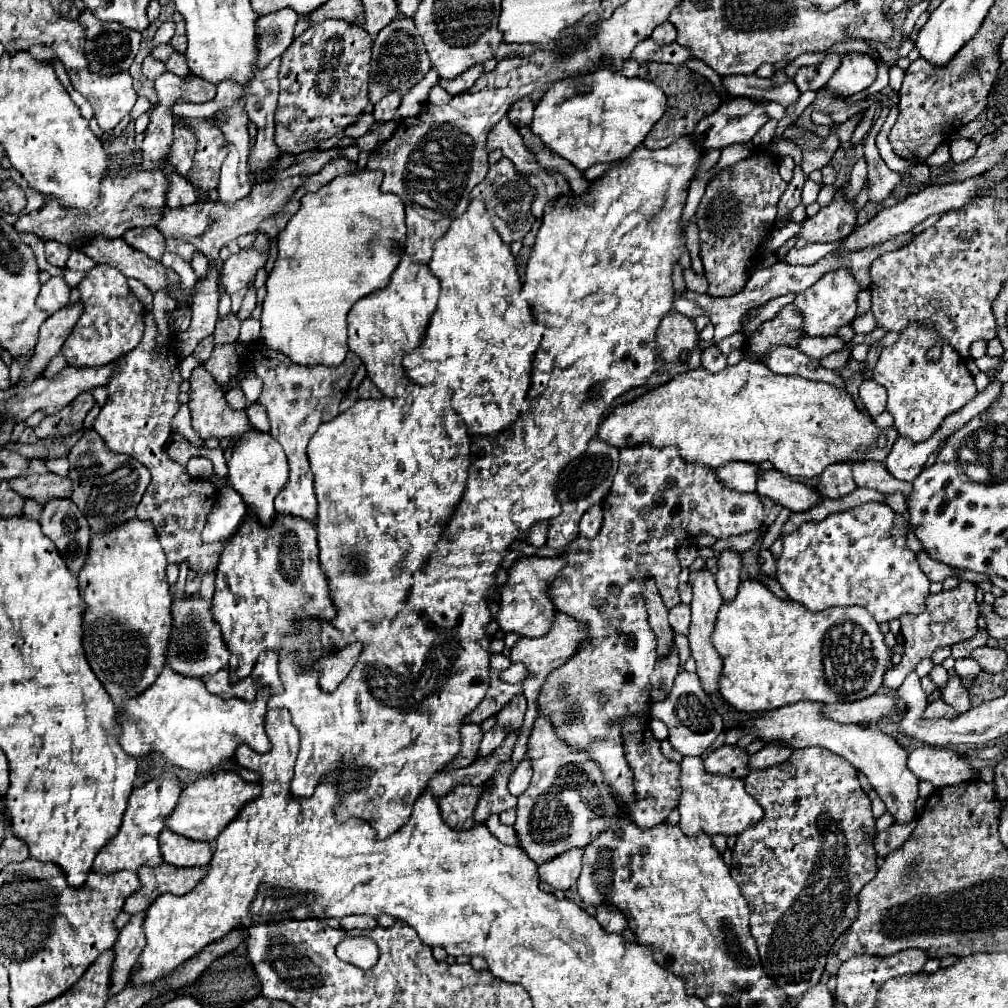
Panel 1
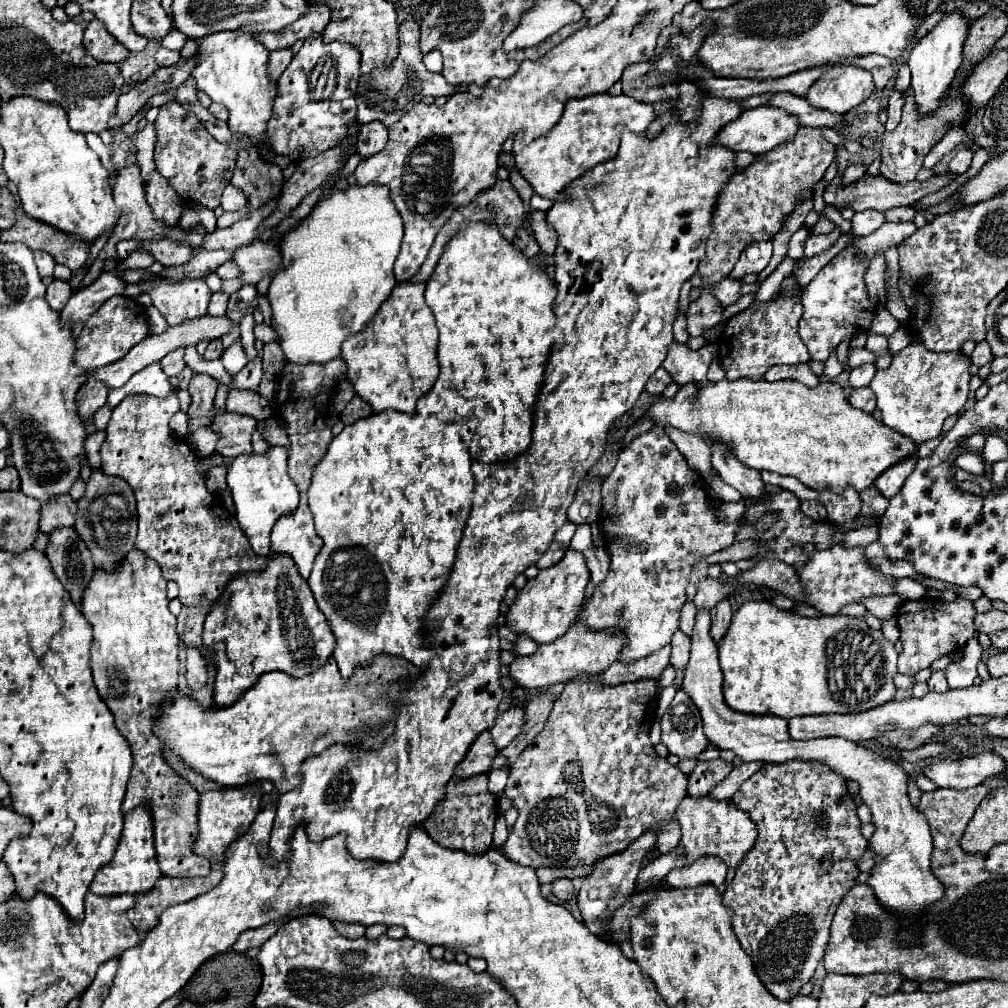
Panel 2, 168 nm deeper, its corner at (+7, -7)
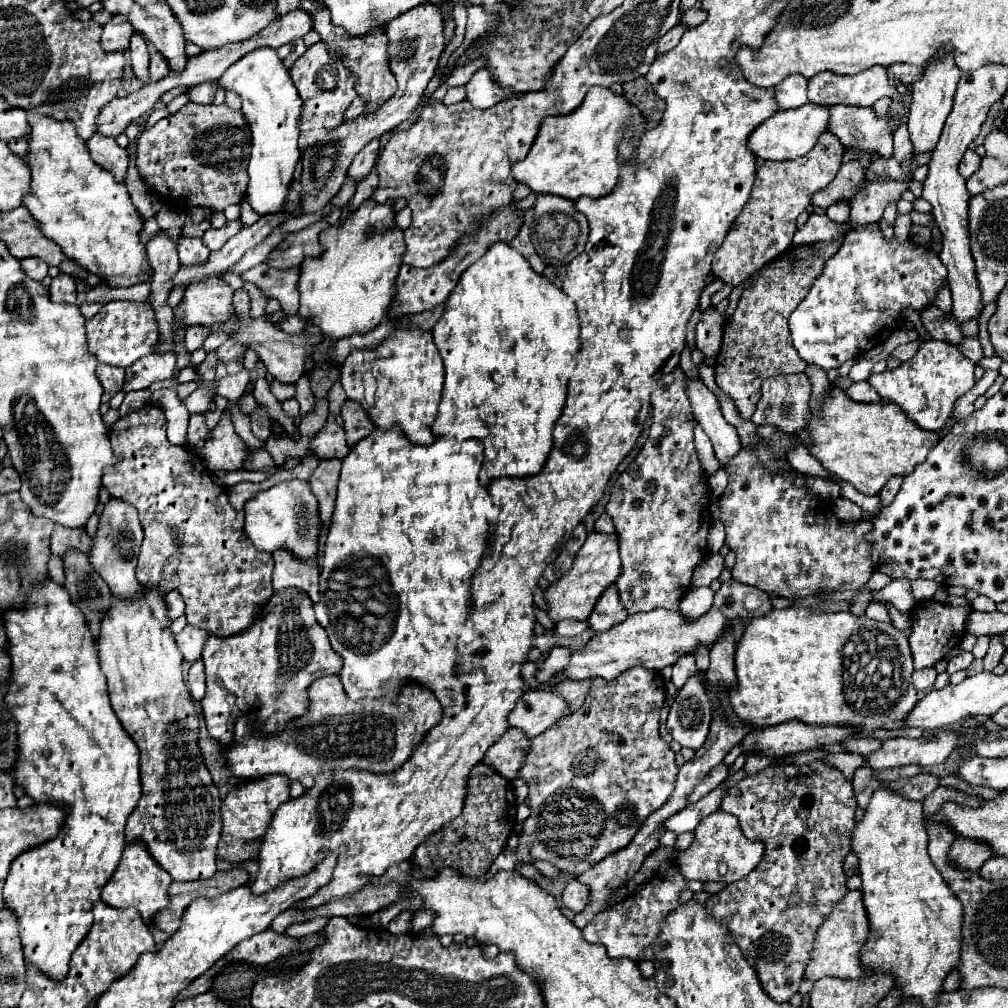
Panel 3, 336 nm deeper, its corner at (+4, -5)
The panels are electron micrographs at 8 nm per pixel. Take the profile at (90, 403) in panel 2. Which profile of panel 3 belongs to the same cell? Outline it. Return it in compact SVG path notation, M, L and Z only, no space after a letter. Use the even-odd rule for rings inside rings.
M99 365L97 367L97 377L105 389L103 393L103 407L107 407L109 399L123 389L123 377L125 377L125 371L121 371L121 367L105 367L105 365Z

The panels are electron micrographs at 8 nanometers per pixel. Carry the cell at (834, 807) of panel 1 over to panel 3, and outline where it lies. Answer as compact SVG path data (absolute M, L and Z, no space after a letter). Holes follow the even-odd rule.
M821 759L811 765L781 763L769 765L755 775L747 775L745 781L725 793L721 809L739 817L743 833L749 839L763 841L765 853L761 863L745 879L729 883L721 893L707 899L709 911L713 909L715 919L727 925L747 961L755 967L765 993L775 1001L789 1001L803 981L817 929L829 917L833 905L847 893L843 859L853 849L851 839L857 811L853 787L839 769Z

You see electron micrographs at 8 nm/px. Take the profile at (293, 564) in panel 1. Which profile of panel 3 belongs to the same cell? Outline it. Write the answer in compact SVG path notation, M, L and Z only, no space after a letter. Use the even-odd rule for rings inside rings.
M285 589L285 595L273 595L271 599L279 601L267 605L265 613L259 615L255 623L251 623L241 635L209 637L205 641L203 663L207 675L207 693L201 699L201 707L211 737L217 739L221 745L233 739L233 719L237 719L237 715L241 713L245 715L249 707L257 707L257 727L261 727L261 731L281 731L281 727L285 727L289 719L305 713L305 691L309 683L313 683L313 679L341 673L343 659L341 655L337 655L337 651L333 651L325 629L317 623L309 595L297 589Z

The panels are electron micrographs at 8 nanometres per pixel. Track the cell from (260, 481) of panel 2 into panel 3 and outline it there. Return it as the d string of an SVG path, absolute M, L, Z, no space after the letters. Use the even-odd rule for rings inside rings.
M283 481L275 487L255 493L245 503L245 533L259 551L273 553L277 547L289 547L303 559L313 559L319 545L317 499L307 481Z

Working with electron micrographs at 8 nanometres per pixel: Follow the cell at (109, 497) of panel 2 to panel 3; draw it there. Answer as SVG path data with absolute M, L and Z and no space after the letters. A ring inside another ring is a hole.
M111 497L105 503L103 513L99 517L99 529L93 537L93 547L89 551L89 559L95 567L95 571L105 579L105 583L109 585L109 589L115 597L121 597L121 599L137 597L143 591L141 583L135 577L135 565L137 565L141 539L143 539L143 529L137 519L137 509L119 497Z

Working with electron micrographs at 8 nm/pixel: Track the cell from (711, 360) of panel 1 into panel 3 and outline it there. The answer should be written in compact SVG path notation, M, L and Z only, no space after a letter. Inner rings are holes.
M687 379L687 397L693 407L693 415L703 431L709 435L715 457L721 465L727 465L741 451L741 441L737 429L729 425L719 409L717 397L703 383L703 379Z

